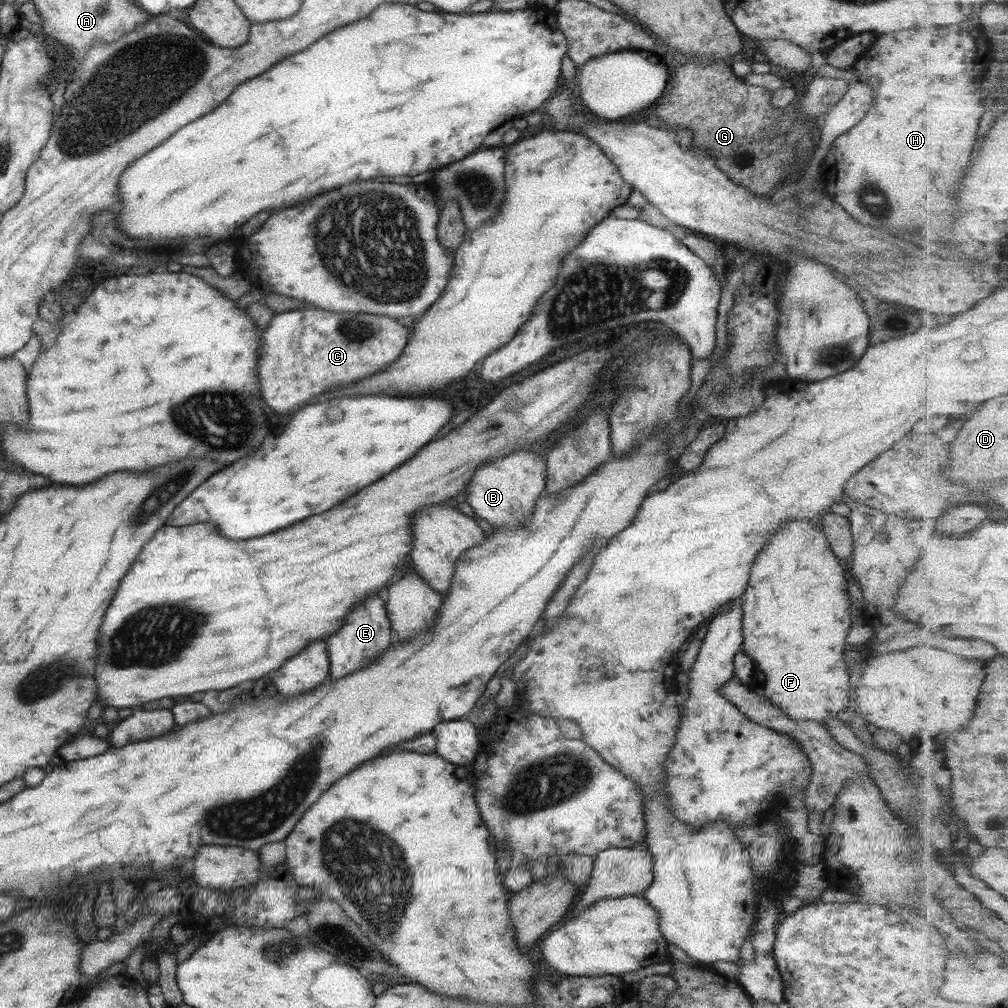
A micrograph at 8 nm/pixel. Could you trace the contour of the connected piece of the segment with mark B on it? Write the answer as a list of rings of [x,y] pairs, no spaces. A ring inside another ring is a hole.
[[[512,452],[477,468],[467,488],[467,504],[475,512],[474,517],[492,526],[526,524],[531,518],[536,500],[544,492],[546,477],[546,462],[536,452]]]

